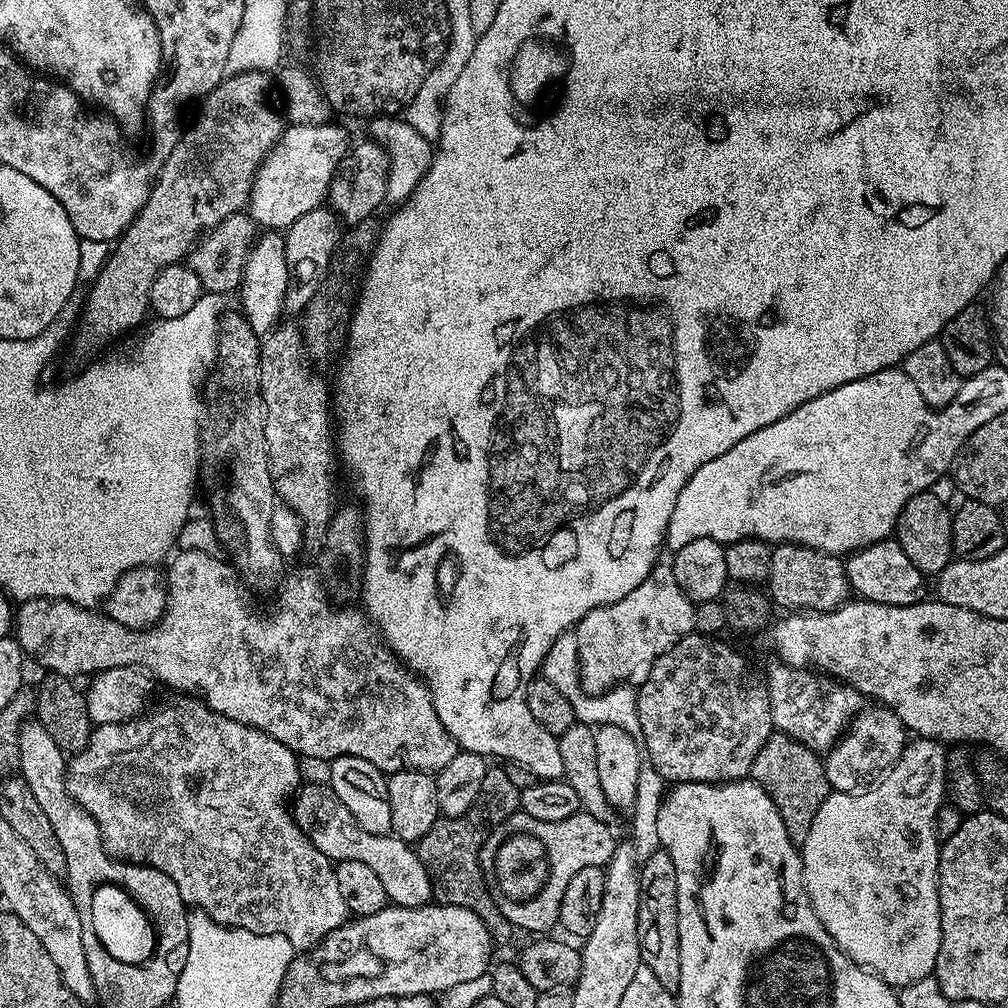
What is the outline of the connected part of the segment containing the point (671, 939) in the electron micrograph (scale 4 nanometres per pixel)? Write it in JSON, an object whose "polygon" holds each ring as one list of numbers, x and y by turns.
{"polygon":[[667,850,655,852,640,867,640,905,638,906,638,942,642,964,654,972,666,990,676,993,682,978,680,935,678,934,678,898,674,858]]}

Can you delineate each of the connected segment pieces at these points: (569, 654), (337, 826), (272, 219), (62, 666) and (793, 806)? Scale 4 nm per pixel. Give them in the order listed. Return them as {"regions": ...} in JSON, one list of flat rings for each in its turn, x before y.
{"regions":[[[575,631,564,632,550,646,542,665,543,679,548,680,571,703,579,723,589,726,609,724,626,730,632,736,639,737,640,723,638,722,637,689,632,686,617,686,608,691,591,696,580,686,580,659,578,658,578,642]],[[305,783,295,793,294,819,296,825,310,838,310,842,326,858,333,862,349,860,350,862,366,862,386,890,389,901,397,908,422,908,434,896,432,877,428,875,426,866,420,861,417,849,413,845,391,834,379,836,362,830,362,826,346,810,346,806,334,794,331,786,324,788,320,784]],[[335,122,327,124,293,124,284,129,268,157,256,172,252,196,246,205,257,225,264,230,286,230,302,214,321,207,328,195,338,169,345,163,348,152,348,132]],[[192,548,189,552,177,551,171,557,172,565,166,568,166,579,168,581,168,601,162,619,153,624,150,628,127,628,112,620,103,611,83,608,69,600,26,600,15,609,14,612,14,638,20,644,25,657,37,660,42,667,48,668,49,673,58,676,77,678,76,676,91,677,97,672,105,672,118,666,134,666,143,668,149,677,161,680,164,684,169,684,172,688,186,690,188,694,195,694,203,699,204,703,217,712,220,716,225,716,231,720,237,720,240,724,248,724,251,728,262,730,270,738,282,742,291,752,295,752,297,757,313,756,316,760,339,761,342,756,353,756,359,760,370,762,375,768,379,768,385,774,401,772,404,768,413,768,419,772,437,773,444,768,452,758,456,756,458,745,453,740,452,735,445,730,442,722,438,718,436,708,432,704,432,696,428,693,428,687,423,680,414,672,409,672,404,667,404,663,391,652,388,645,384,643,384,638,368,618,367,612,356,606,341,606,333,602,328,589,325,588,323,579,315,571,296,572,293,576,283,577,284,585,279,585,280,597,276,600,276,609,272,614,263,616,260,612,255,612,248,605,248,592,245,581,241,573,237,571,231,563,229,565,224,560,219,560,216,556,211,556,208,552,199,552]],[[773,731,766,746,758,750,758,758,754,758,750,776,774,802,782,818,782,826,786,834,790,834,793,844,802,846,806,842,806,834,810,834,810,826,814,826,814,814,818,814,818,806,826,802,830,791,823,759,813,749,790,738,785,732]]]}

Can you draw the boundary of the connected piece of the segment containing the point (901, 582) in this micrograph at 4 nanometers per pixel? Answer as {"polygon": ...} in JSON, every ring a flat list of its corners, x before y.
{"polygon":[[895,538,879,540,876,544,851,553,843,565,843,570,848,577,849,589,857,597,869,600,871,604,906,606,920,603,925,595,925,573,920,572,918,566,914,566,914,562,906,556,906,550,902,550]]}

